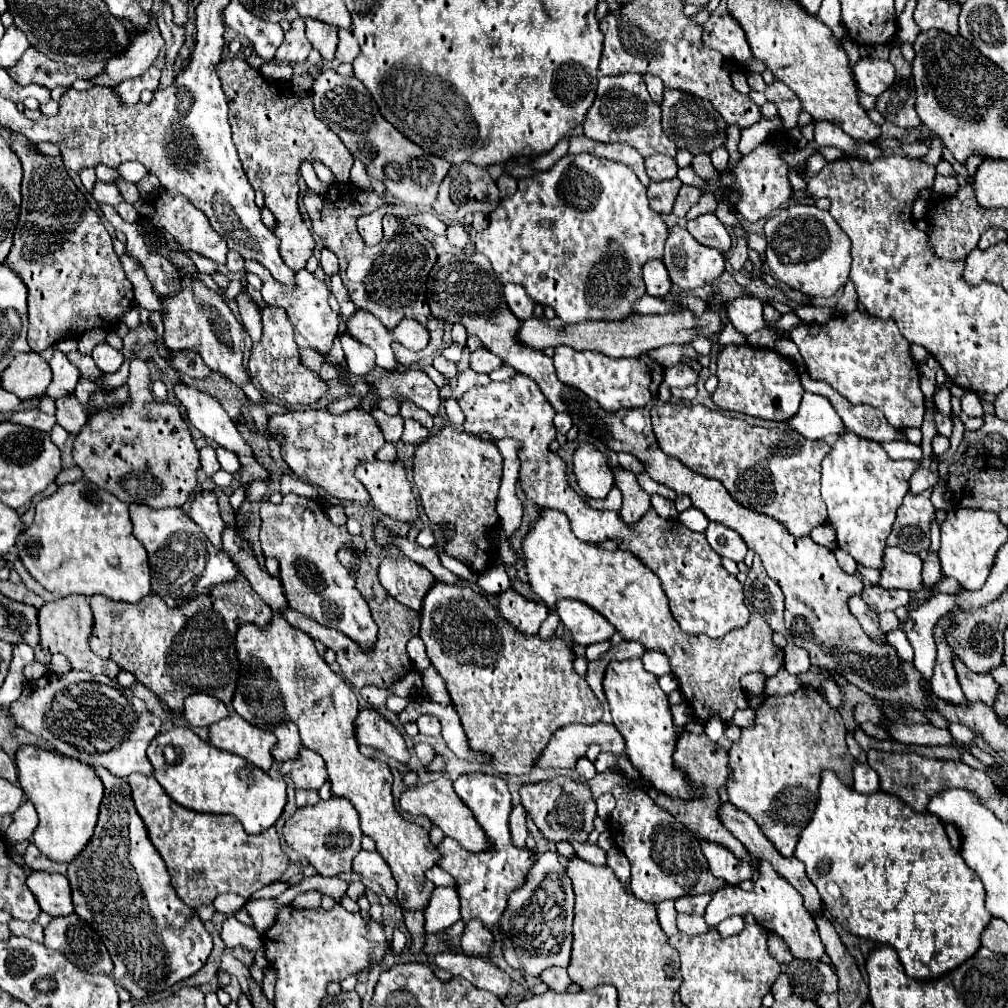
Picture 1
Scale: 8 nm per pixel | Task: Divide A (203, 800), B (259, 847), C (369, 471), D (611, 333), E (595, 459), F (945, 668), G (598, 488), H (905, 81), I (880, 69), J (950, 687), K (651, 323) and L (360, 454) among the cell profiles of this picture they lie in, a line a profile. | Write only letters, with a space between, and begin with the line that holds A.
A
B
C
D K
E G
F J
H
I
L

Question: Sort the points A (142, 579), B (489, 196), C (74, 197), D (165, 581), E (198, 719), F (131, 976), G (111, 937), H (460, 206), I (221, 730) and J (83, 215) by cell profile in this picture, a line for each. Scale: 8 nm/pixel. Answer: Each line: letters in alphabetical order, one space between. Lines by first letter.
A
B H
C J
D
E
F G
I

